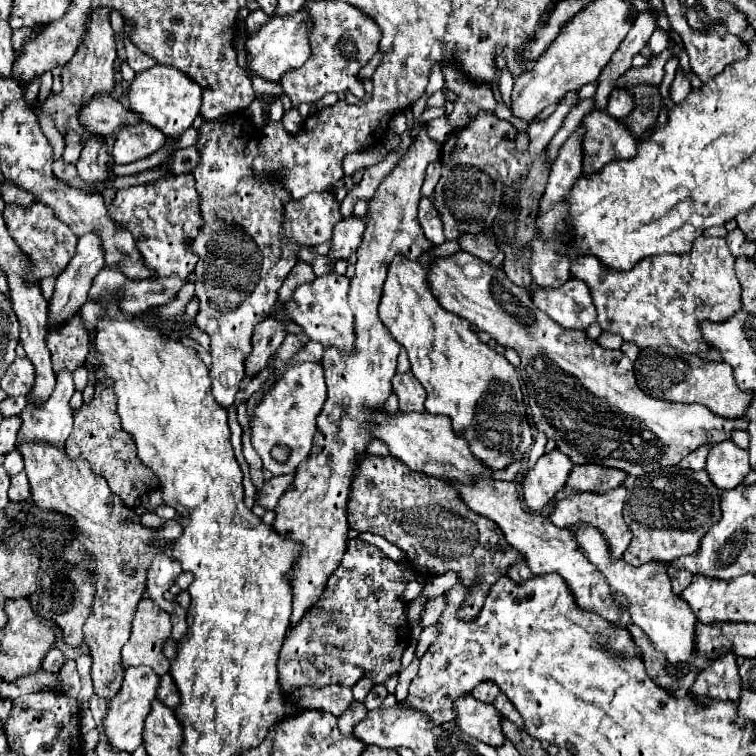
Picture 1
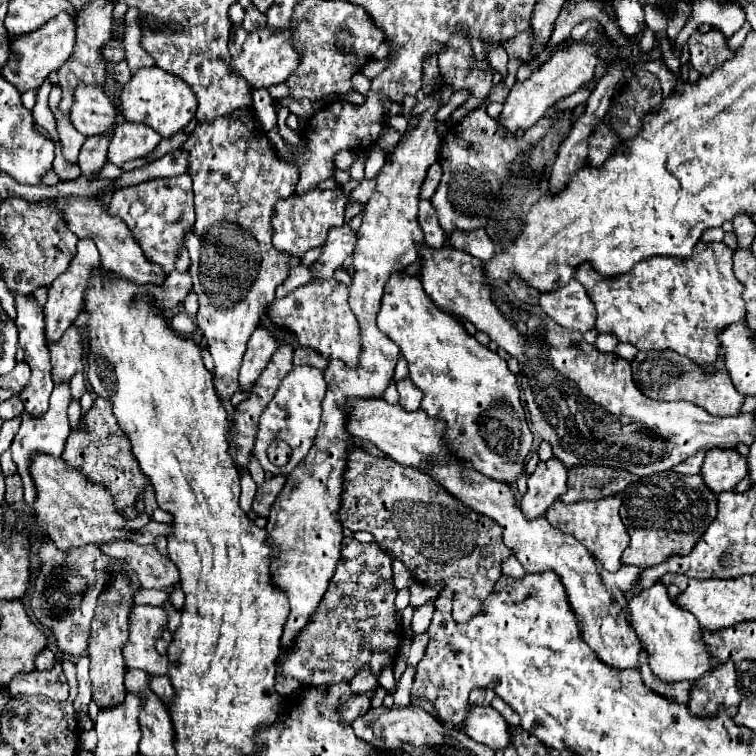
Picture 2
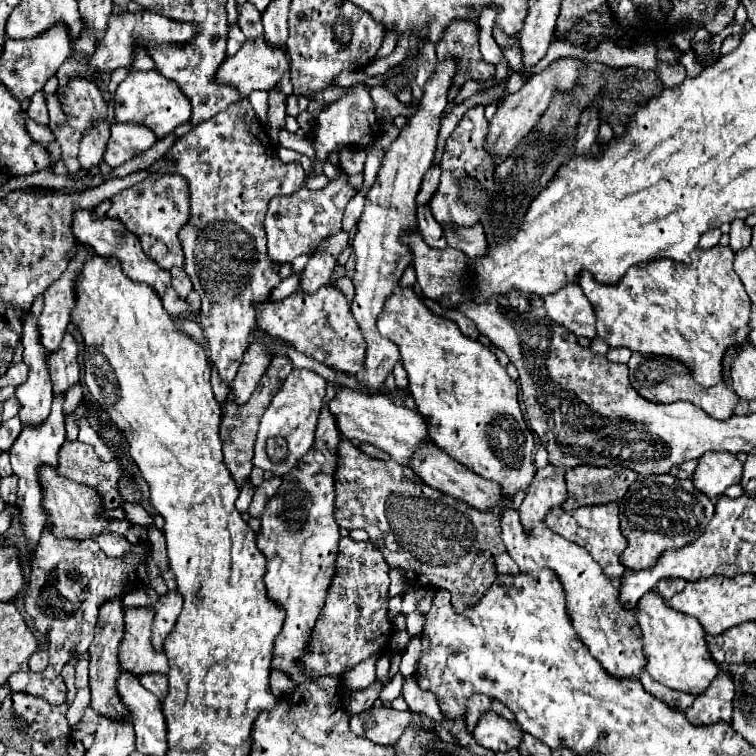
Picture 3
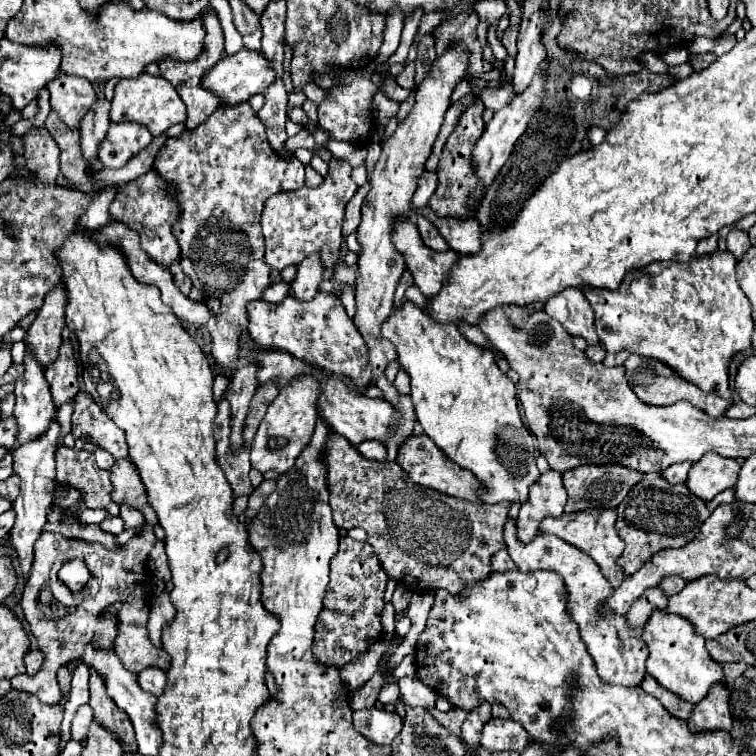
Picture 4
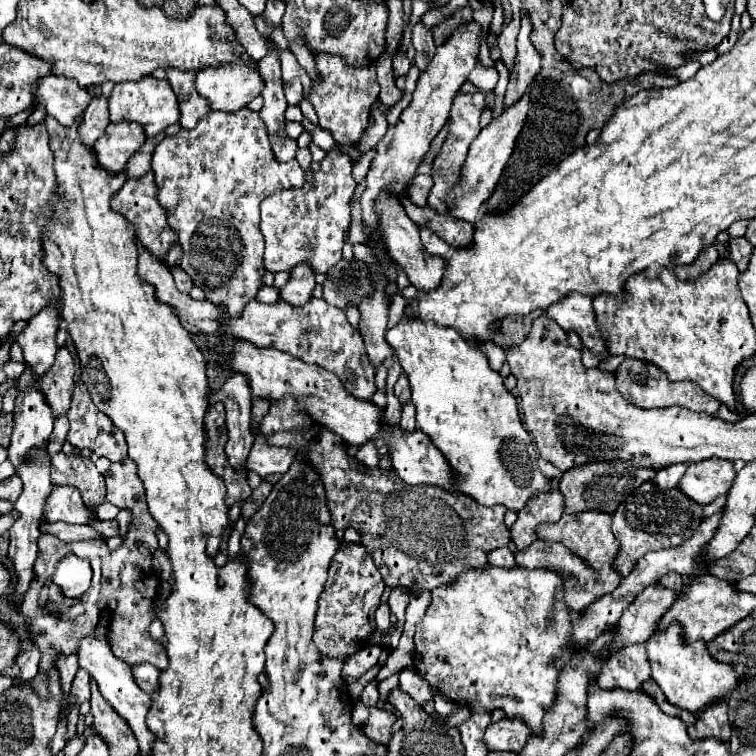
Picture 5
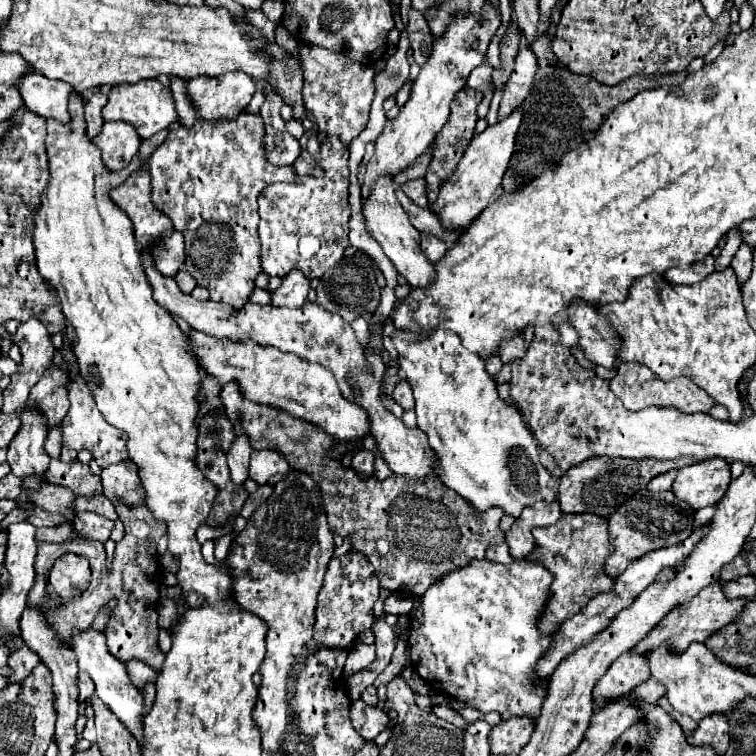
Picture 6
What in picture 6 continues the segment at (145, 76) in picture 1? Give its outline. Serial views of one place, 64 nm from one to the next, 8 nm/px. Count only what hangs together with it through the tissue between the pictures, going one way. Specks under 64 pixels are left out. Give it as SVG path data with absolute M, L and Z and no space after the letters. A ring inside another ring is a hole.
M152 78L152 80L140 80L136 84L112 86L112 92L108 94L108 104L104 106L104 120L130 122L136 126L136 130L142 138L150 138L156 132L174 124L178 120L178 114L174 108L174 98L172 98L170 88L162 86L156 78Z

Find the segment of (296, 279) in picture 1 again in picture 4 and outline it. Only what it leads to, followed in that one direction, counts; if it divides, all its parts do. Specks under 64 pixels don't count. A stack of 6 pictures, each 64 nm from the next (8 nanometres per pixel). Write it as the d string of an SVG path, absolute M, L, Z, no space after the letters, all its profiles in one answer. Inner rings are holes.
M280 282L280 284L272 284L272 288L268 288L268 292L264 292L262 300L266 302L280 302L288 296L290 292L290 282Z

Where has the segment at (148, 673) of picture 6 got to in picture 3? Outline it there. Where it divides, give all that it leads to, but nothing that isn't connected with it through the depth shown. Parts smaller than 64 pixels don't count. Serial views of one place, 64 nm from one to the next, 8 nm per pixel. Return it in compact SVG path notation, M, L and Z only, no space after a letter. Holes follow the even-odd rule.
M144 674L140 676L140 684L152 694L156 694L160 700L168 696L168 678L164 674Z

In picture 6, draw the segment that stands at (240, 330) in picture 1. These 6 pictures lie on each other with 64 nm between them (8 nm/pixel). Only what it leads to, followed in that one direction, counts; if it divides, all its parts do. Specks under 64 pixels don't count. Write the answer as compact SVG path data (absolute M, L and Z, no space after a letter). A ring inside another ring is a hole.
M240 112L240 116L234 118L234 120L228 120L228 118L222 118L222 120L198 120L192 128L180 126L178 130L172 130L166 136L166 140L150 156L148 170L150 170L150 176L152 176L152 202L172 220L174 228L184 236L186 262L184 262L182 268L196 278L198 286L202 286L202 288L206 288L210 292L210 300L224 302L224 304L230 304L234 310L240 310L248 302L252 290L256 288L254 286L254 278L262 272L262 268L260 268L260 236L258 236L258 220L260 220L258 218L258 196L270 184L276 184L276 182L296 182L298 174L296 174L294 166L274 166L274 164L270 164L268 158L266 158L266 150L264 150L263 119L258 114Z

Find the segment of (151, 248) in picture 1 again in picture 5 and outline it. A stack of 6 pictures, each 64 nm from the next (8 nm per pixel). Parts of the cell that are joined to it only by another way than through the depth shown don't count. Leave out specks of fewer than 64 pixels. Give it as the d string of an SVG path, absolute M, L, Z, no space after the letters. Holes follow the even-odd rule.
M152 172L144 174L142 178L134 178L134 180L126 180L124 186L120 188L118 194L112 196L110 206L114 212L122 214L136 230L136 238L140 240L140 244L144 248L148 248L148 252L158 258L164 260L164 256L168 254L168 250L174 246L176 242L176 234L172 232L172 228L168 226L168 210L164 210L164 206L160 206L158 202L158 186L154 182Z

